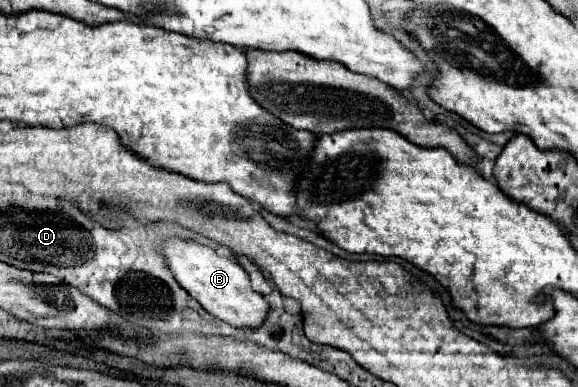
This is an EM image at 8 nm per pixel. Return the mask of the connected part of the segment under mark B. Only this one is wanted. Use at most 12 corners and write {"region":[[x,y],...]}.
{"region":[[168,239],[178,283],[216,319],[258,329],[270,311],[214,249]]}

